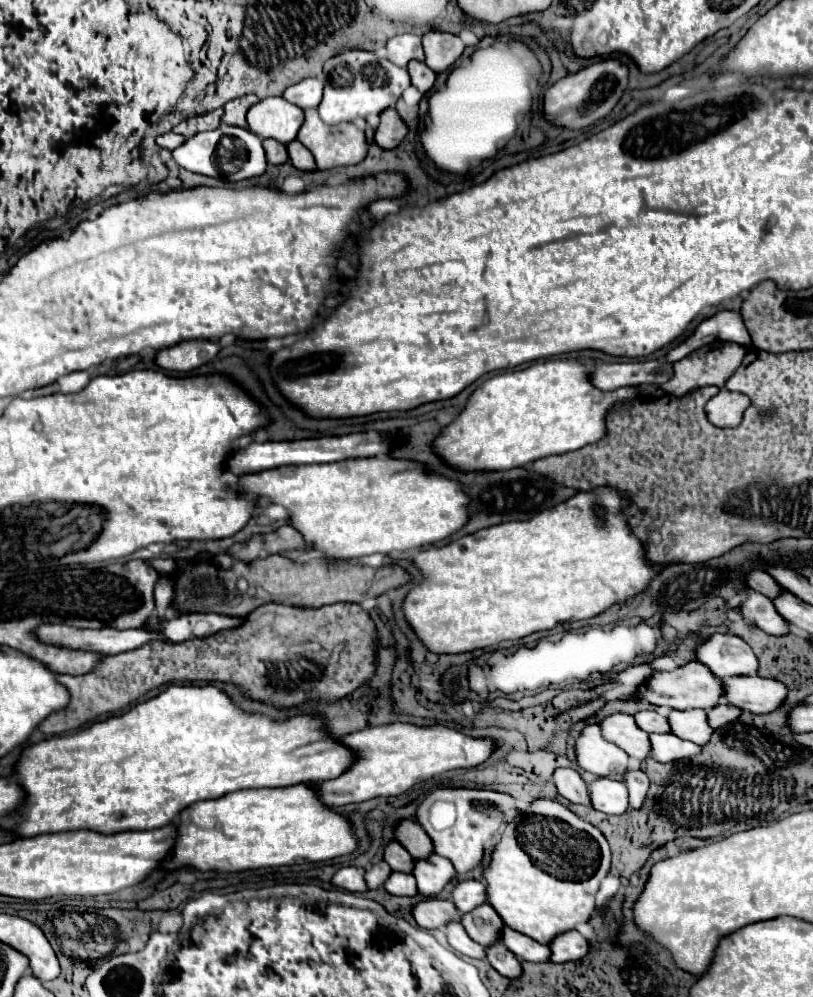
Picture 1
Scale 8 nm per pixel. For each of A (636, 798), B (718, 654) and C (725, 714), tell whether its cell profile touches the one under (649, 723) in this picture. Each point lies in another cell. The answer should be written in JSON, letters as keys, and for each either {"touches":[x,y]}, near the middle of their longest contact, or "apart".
{"A":"apart","B":"apart","C":"apart"}

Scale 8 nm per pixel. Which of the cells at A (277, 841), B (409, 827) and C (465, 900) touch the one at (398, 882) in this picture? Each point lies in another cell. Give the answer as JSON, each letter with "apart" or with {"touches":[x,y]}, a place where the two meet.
{"A":"apart","B":"apart","C":"apart"}

